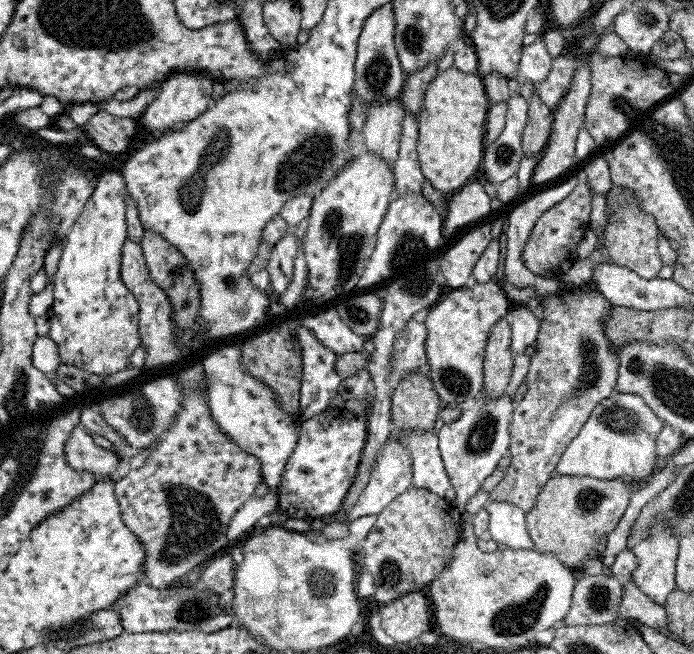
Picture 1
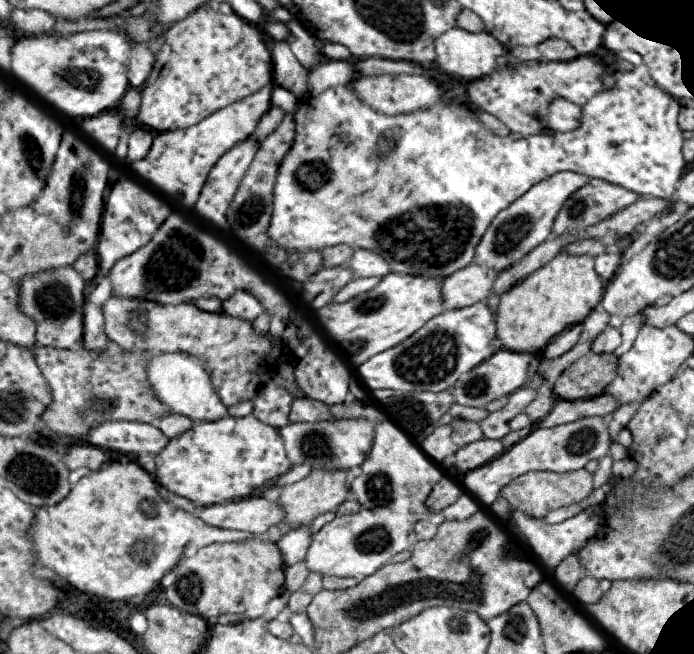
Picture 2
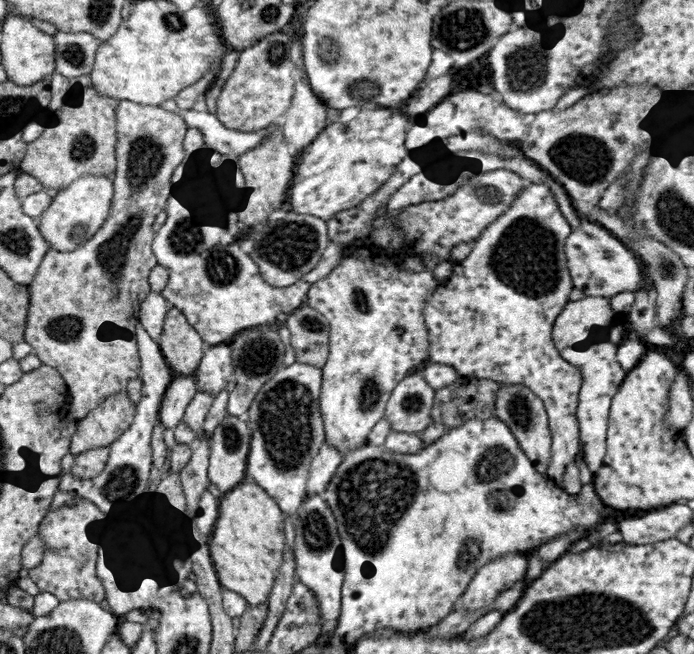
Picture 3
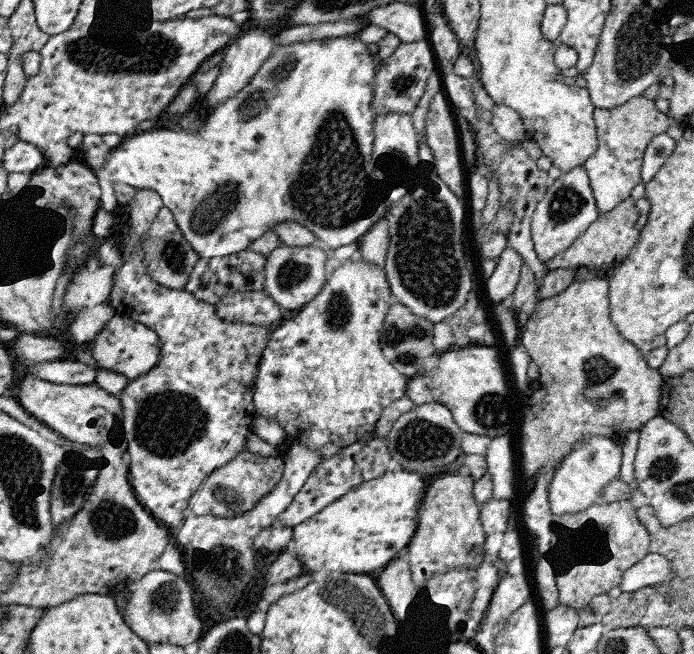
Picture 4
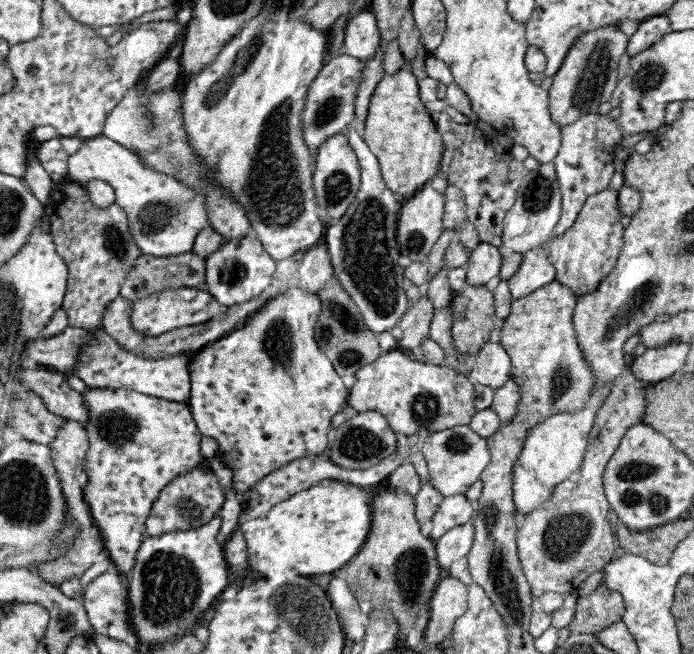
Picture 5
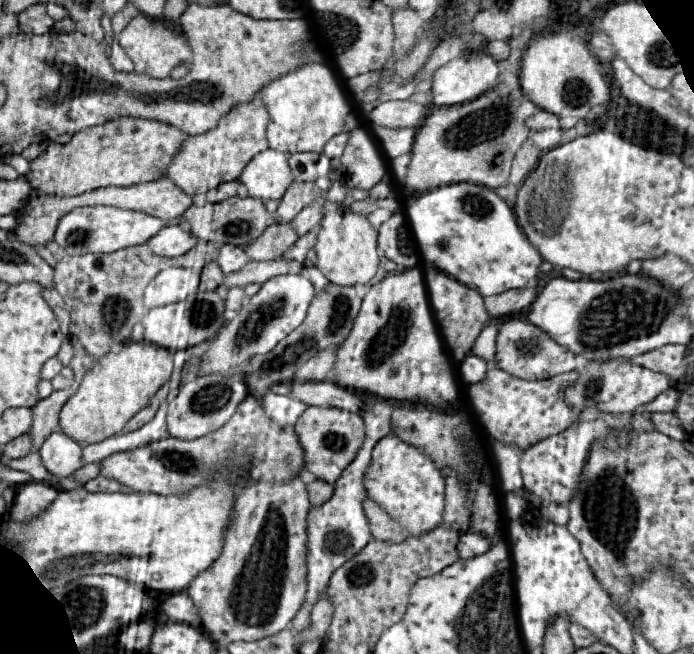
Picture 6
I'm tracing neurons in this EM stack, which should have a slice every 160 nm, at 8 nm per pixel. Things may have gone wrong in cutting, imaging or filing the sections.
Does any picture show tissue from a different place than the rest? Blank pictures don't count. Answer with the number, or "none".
none

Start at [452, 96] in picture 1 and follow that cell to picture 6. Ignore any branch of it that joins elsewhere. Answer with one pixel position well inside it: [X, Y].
[117, 385]

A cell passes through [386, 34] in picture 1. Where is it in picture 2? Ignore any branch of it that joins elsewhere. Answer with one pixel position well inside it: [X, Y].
[527, 224]

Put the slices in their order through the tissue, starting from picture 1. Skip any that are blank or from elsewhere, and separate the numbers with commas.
1, 2, 3, 4, 5, 6

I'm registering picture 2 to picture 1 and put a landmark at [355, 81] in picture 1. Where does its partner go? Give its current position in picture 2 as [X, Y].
[517, 211]

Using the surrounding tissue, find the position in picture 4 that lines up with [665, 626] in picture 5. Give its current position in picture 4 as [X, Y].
[692, 623]

